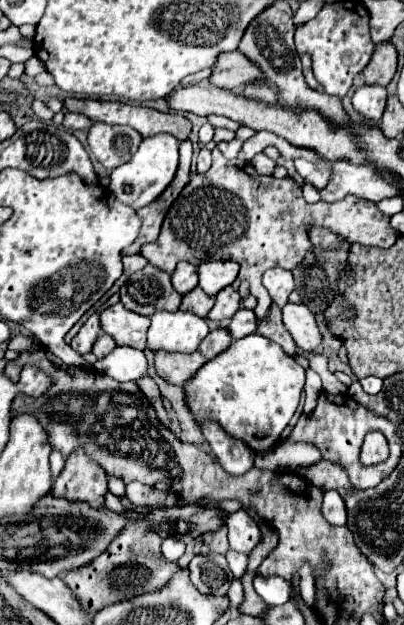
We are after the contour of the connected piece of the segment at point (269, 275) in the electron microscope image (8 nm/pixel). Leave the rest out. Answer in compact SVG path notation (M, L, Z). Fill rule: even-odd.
M273 268L263 274L263 286L271 294L273 302L283 308L288 302L288 297L295 290L295 278L293 272L283 268Z

